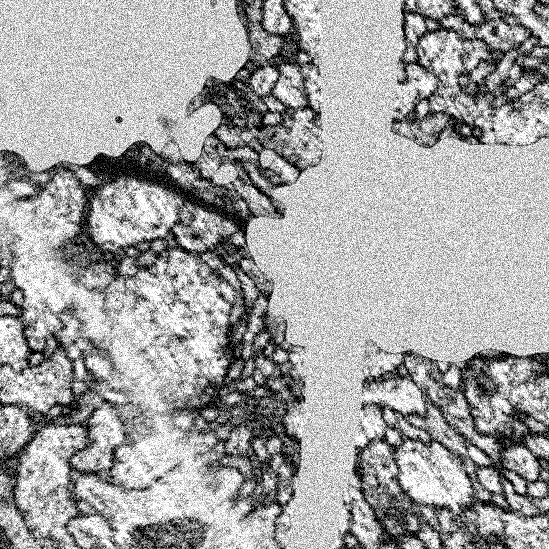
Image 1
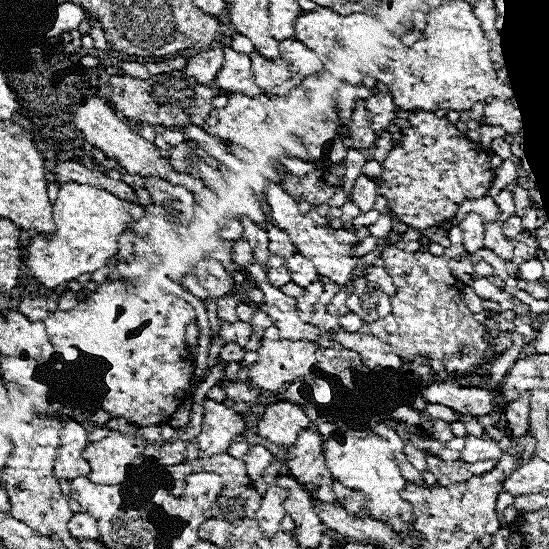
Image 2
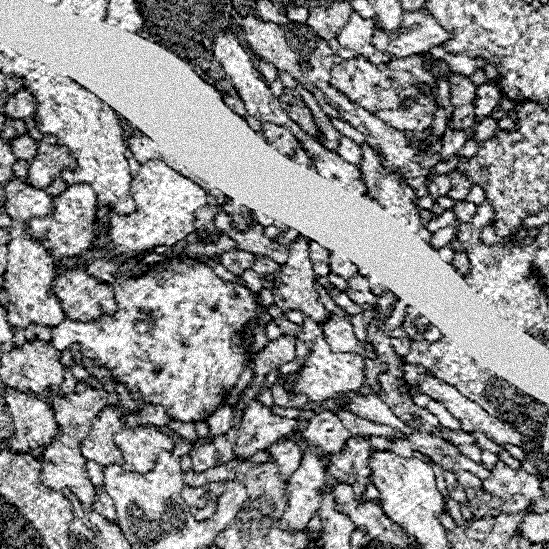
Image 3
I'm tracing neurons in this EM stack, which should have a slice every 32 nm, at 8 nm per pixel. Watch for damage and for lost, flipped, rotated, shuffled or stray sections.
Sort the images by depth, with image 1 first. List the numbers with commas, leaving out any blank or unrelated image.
1, 2, 3

